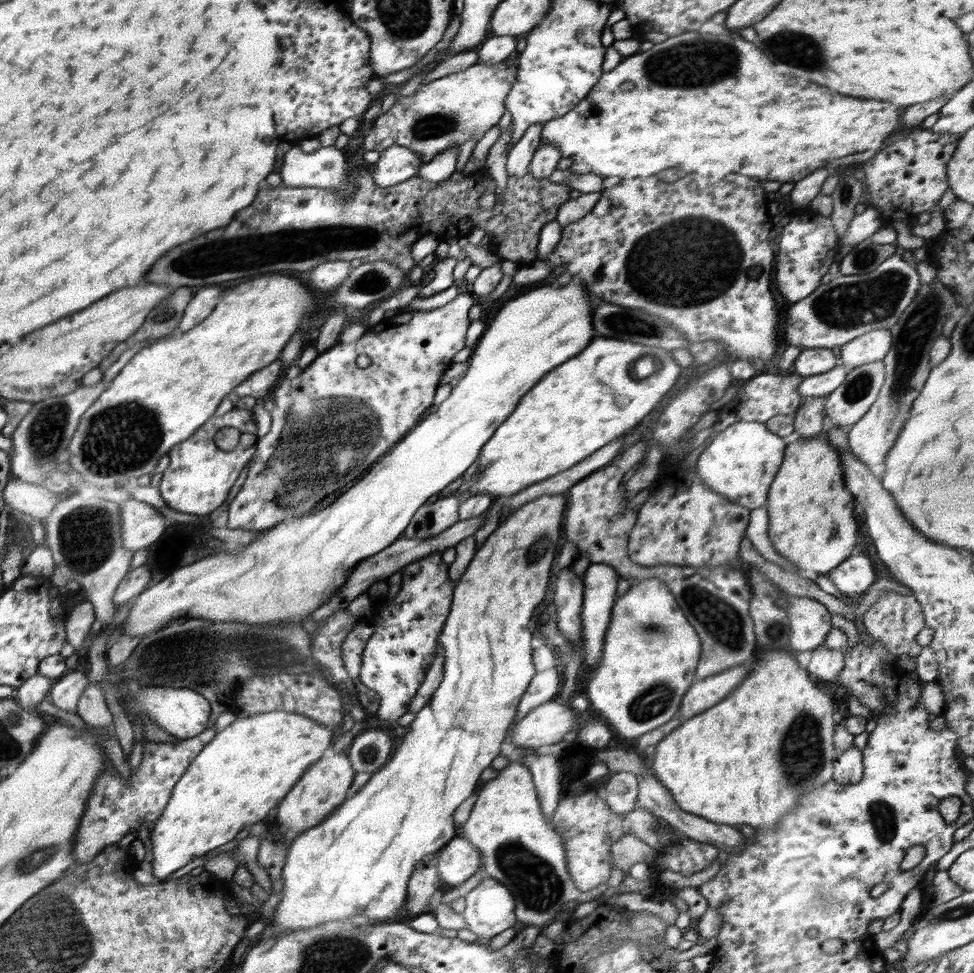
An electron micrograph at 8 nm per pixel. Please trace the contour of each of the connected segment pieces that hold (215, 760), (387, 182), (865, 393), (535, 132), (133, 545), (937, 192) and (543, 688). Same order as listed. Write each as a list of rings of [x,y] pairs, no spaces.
[[[276,710],[274,712],[246,716],[246,718],[237,716],[230,726],[227,726],[224,730],[217,732],[216,735],[213,736],[212,740],[206,743],[206,746],[202,747],[198,756],[190,762],[188,769],[186,769],[184,774],[182,774],[182,778],[178,779],[178,783],[174,785],[172,796],[168,799],[168,803],[166,803],[166,807],[164,807],[162,815],[158,817],[153,829],[150,829],[152,839],[152,861],[150,866],[152,868],[154,878],[159,882],[163,881],[166,876],[174,874],[176,870],[186,866],[186,864],[192,862],[194,859],[202,857],[207,852],[210,852],[210,850],[214,850],[214,848],[218,848],[218,846],[222,846],[222,844],[226,844],[226,842],[230,842],[230,840],[234,840],[234,837],[242,830],[242,828],[252,826],[252,824],[260,822],[262,818],[266,818],[266,814],[268,814],[274,806],[278,806],[278,802],[280,802],[280,800],[290,792],[290,786],[294,786],[294,782],[298,782],[298,778],[306,772],[306,769],[310,767],[310,764],[314,763],[314,761],[318,761],[318,759],[324,755],[324,751],[326,751],[326,749],[331,745],[331,740],[332,728],[318,724],[318,722],[315,722],[312,718],[304,717],[302,714]]]
[[[390,146],[380,151],[378,161],[371,166],[372,180],[379,187],[387,187],[416,176],[422,165],[422,154],[404,146]]]
[[[883,361],[870,362],[868,364],[853,368],[844,379],[844,382],[836,390],[827,395],[824,404],[825,417],[823,420],[824,431],[830,428],[839,428],[848,434],[852,426],[870,410],[872,403],[878,397],[880,389],[884,384],[885,368]]]
[[[542,122],[530,126],[522,138],[508,151],[506,162],[508,177],[520,178],[529,170],[530,161],[542,142],[542,127],[544,127]]]
[[[134,499],[124,501],[122,510],[126,510],[126,548],[140,550],[159,539],[168,528],[164,515],[156,511],[154,505]]]
[[[919,127],[864,162],[862,172],[866,174],[870,189],[868,205],[880,214],[882,227],[892,227],[895,222],[906,222],[914,227],[917,214],[928,212],[937,205],[949,187],[947,164],[958,140],[958,134],[934,133],[931,129]]]
[[[552,667],[536,672],[530,684],[518,703],[517,712],[513,724],[520,722],[524,716],[534,711],[540,704],[558,699],[557,693],[560,689],[560,674]]]

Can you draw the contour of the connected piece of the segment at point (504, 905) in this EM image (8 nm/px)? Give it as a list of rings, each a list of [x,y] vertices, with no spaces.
[[[484,876],[464,901],[462,916],[465,926],[480,943],[488,943],[516,924],[514,898],[510,890],[494,878]]]

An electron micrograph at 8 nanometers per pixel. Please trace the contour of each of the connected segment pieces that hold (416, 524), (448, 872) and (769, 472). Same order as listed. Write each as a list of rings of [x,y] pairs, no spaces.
[[[454,495],[440,498],[430,504],[424,503],[414,513],[402,536],[417,539],[436,536],[459,520],[459,508],[460,502]]]
[[[461,834],[437,852],[436,861],[442,882],[454,886],[468,880],[483,864],[480,852]]]
[[[736,422],[718,432],[702,450],[695,466],[696,474],[709,490],[754,510],[767,502],[768,488],[780,470],[787,446],[783,438],[769,432],[764,423]]]

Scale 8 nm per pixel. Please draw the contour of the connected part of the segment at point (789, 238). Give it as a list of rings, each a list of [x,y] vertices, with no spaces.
[[[824,216],[792,218],[780,234],[780,250],[776,254],[776,284],[786,302],[798,302],[812,294],[821,285],[822,276],[828,272],[839,252],[839,241],[832,220]]]

